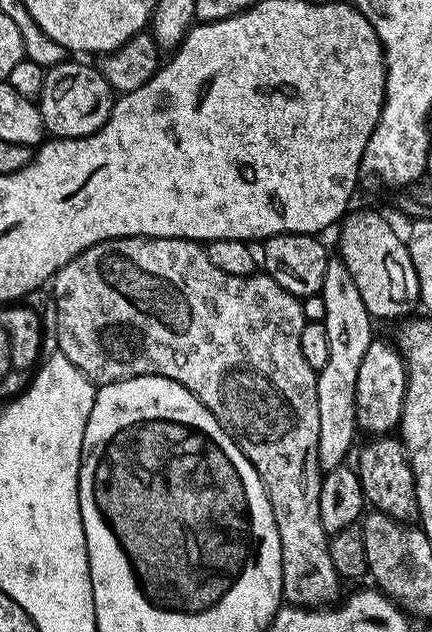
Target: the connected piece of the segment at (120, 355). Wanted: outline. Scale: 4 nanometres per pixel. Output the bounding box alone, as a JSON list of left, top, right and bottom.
[50,237,342,607]

